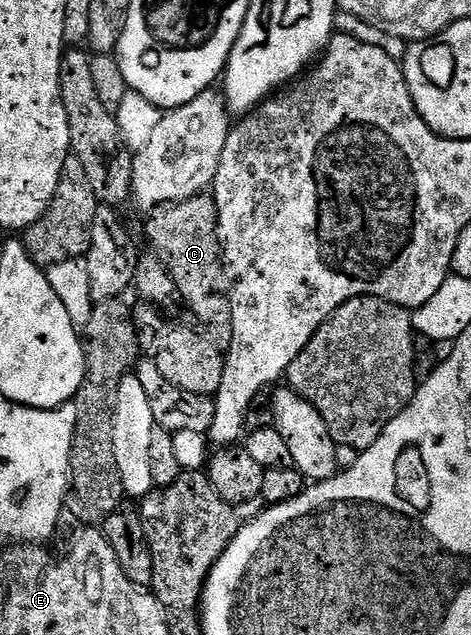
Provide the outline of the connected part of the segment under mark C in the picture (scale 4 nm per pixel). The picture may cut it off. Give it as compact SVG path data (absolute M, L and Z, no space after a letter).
M203 192L181 202L159 206L147 218L144 230L152 241L151 249L170 272L179 301L188 305L187 313L195 319L214 348L227 352L234 336L234 324L232 305L228 299L228 279L220 252L220 237L216 231L216 201L211 193Z

